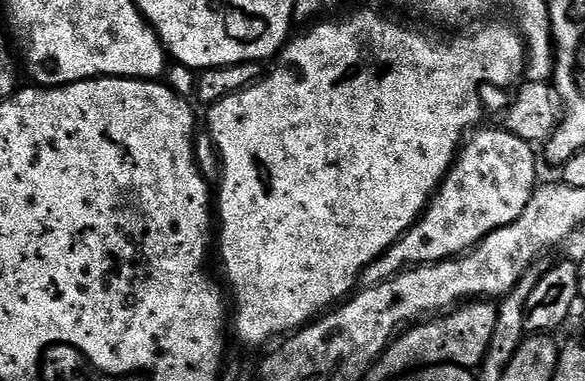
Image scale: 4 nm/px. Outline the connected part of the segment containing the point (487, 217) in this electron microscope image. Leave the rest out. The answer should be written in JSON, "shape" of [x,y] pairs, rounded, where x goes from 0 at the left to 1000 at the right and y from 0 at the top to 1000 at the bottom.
{"shape":[[[863,333],[826,336],[814,336],[790,373],[771,425],[771,444],[742,517],[732,525],[730,551],[709,593],[617,719],[622,751],[648,748],[713,696],[738,696],[742,685],[783,675],[812,651],[843,606],[875,591],[891,554],[904,543],[904,522],[915,509],[923,472],[921,433],[915,425],[916,383],[877,354]]]}

